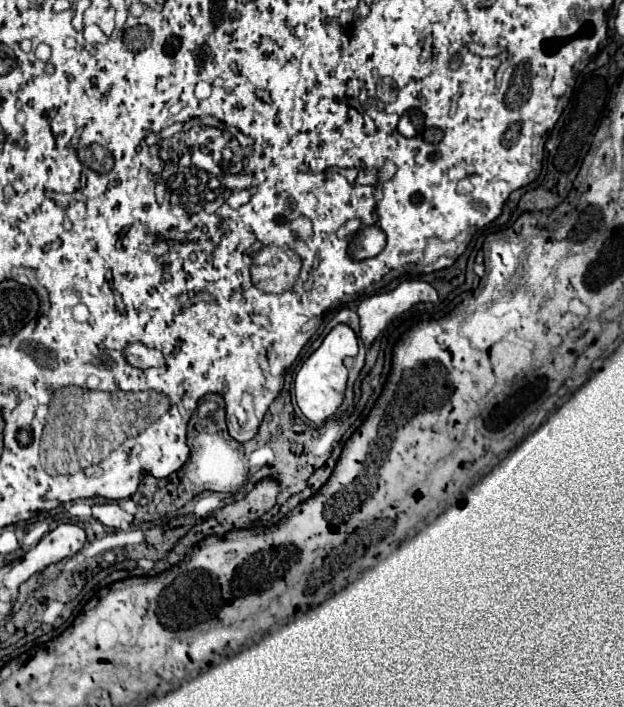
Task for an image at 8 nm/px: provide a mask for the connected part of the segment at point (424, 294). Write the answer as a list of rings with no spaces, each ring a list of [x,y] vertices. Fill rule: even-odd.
[[[407,279],[397,289],[389,293],[377,293],[361,301],[357,313],[361,321],[359,339],[369,349],[377,335],[401,313],[411,309],[423,301],[437,301],[437,291],[421,281],[421,279]]]

